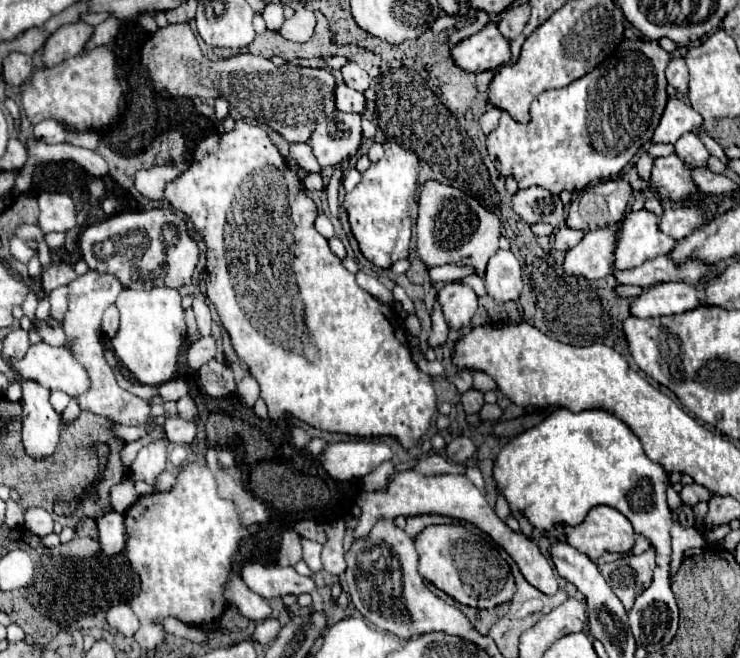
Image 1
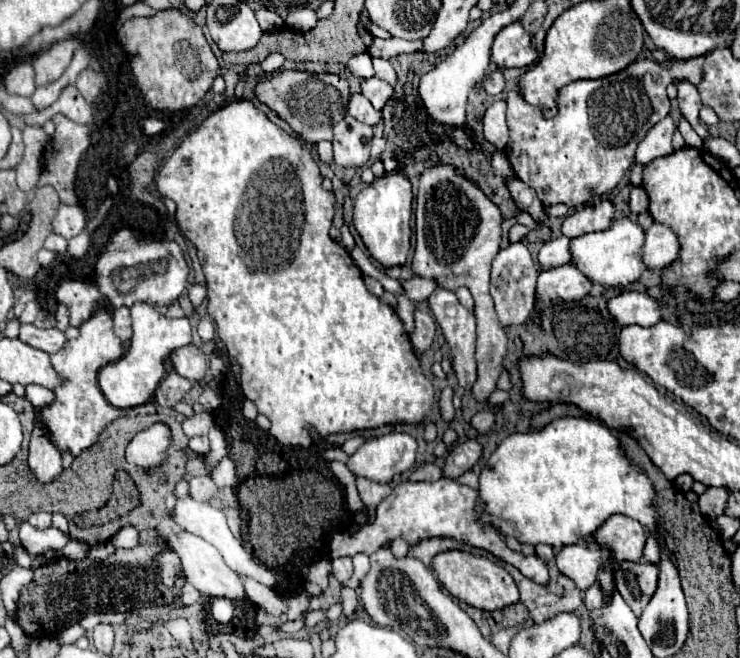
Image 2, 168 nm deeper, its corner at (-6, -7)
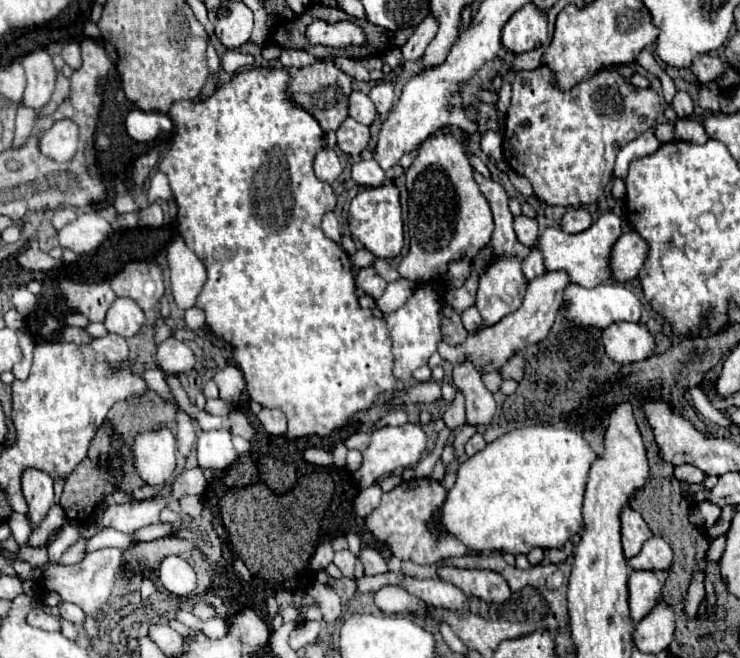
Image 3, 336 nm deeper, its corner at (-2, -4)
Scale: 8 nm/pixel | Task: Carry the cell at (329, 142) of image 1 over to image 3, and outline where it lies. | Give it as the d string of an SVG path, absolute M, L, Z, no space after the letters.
M347 117L337 129L337 145L345 155L351 157L361 155L361 151L367 149L367 143L369 143L369 127L357 123L351 117Z

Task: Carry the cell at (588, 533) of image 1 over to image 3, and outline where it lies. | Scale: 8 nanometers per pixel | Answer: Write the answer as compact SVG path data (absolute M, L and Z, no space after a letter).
M625 507L621 511L621 543L623 543L625 557L631 559L633 555L637 555L649 537L651 531L643 521L643 517L631 507Z

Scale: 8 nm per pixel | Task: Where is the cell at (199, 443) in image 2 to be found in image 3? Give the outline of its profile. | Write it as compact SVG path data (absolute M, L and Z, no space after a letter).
M205 431L197 439L197 459L199 467L227 469L237 461L239 453L231 443L229 431Z

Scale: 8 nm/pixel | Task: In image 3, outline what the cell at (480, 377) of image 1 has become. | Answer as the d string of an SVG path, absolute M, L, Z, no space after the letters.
M515 353L515 355L501 367L501 377L503 377L503 379L521 381L521 377L523 377L523 357L521 357L521 353Z

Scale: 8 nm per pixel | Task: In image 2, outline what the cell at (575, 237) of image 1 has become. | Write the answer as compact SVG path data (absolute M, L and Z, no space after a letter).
M559 236L555 240L549 240L543 244L543 248L537 254L537 260L541 264L543 270L549 268L557 268L557 266L565 266L571 262L571 254L569 254L569 238Z

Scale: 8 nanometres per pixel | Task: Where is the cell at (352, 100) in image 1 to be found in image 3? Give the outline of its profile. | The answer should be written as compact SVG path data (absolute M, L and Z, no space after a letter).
M353 91L349 97L349 117L363 125L371 125L377 117L377 111L371 103L371 99L363 91Z

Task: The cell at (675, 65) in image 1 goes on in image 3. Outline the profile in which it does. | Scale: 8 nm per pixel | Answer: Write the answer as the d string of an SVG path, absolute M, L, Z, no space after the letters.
M677 91L675 99L673 99L673 109L679 117L691 117L693 115L693 101L691 101L689 93Z

